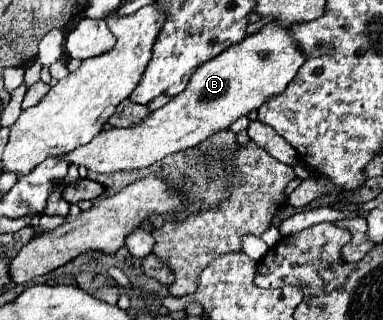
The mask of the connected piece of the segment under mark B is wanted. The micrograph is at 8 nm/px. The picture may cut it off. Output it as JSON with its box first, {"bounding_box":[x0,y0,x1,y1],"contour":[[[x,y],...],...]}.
{"bounding_box":[64,25,306,173],"contour":[[[264,25],[256,35],[228,47],[218,57],[206,61],[192,73],[184,93],[172,97],[164,107],[152,111],[134,127],[112,127],[100,131],[88,145],[64,155],[70,165],[84,165],[96,173],[114,173],[122,169],[142,169],[164,159],[170,153],[196,147],[210,135],[228,129],[238,117],[258,111],[264,101],[280,95],[294,79],[306,55],[296,47],[290,31],[282,25]]]}

